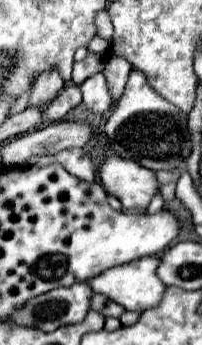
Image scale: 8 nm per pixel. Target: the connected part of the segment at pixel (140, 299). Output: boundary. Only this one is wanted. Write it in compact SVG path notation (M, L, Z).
M143 257L113 269L107 269L99 275L95 275L93 279L89 279L89 287L93 289L93 293L101 293L107 295L111 301L123 305L127 311L137 311L141 313L147 307L155 307L159 303L159 297L163 295L165 285L159 281L159 277L155 277L155 269L159 265L157 257Z

